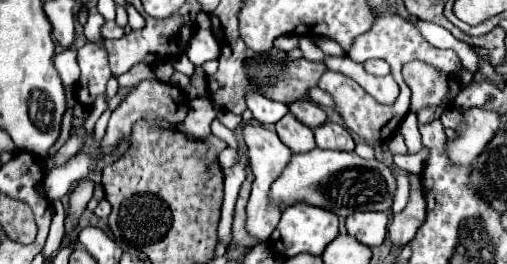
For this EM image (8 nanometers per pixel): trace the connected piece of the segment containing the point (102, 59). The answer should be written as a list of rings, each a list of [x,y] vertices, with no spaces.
[[[85,43],[77,55],[81,77],[75,83],[77,100],[83,107],[93,107],[96,98],[106,92],[111,69],[105,47],[101,43]]]

